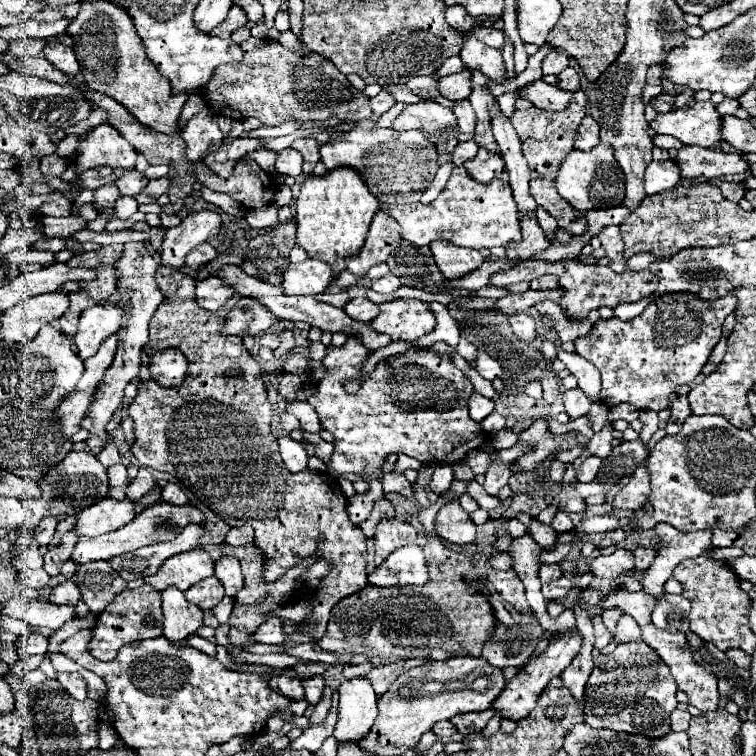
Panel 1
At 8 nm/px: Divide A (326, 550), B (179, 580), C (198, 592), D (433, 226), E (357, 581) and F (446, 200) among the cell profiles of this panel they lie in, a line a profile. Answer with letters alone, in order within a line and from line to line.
A E
B
C
D F

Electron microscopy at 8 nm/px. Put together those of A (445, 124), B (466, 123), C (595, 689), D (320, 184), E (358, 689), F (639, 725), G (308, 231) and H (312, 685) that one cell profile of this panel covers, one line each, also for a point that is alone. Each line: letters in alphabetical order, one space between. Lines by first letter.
A
B
C F
D G
E
H

